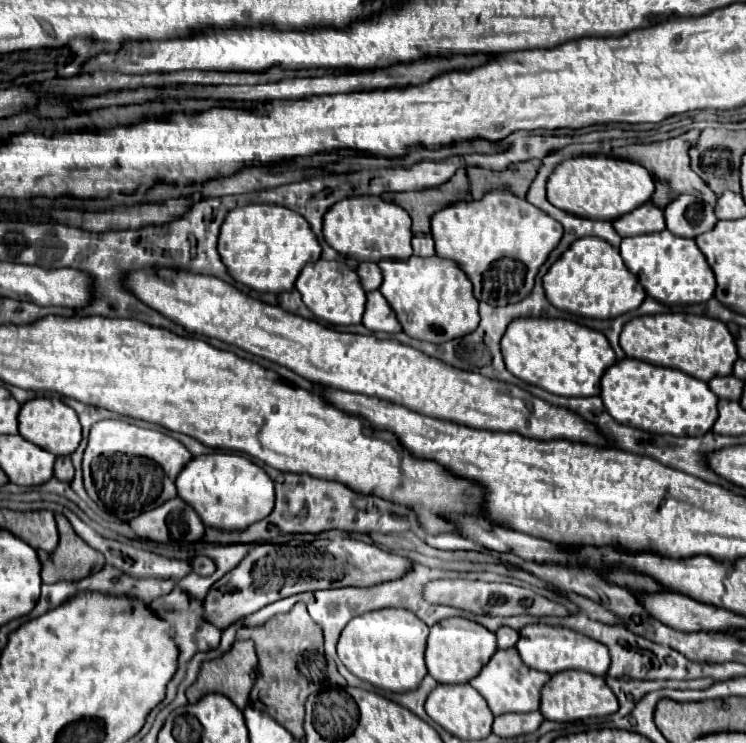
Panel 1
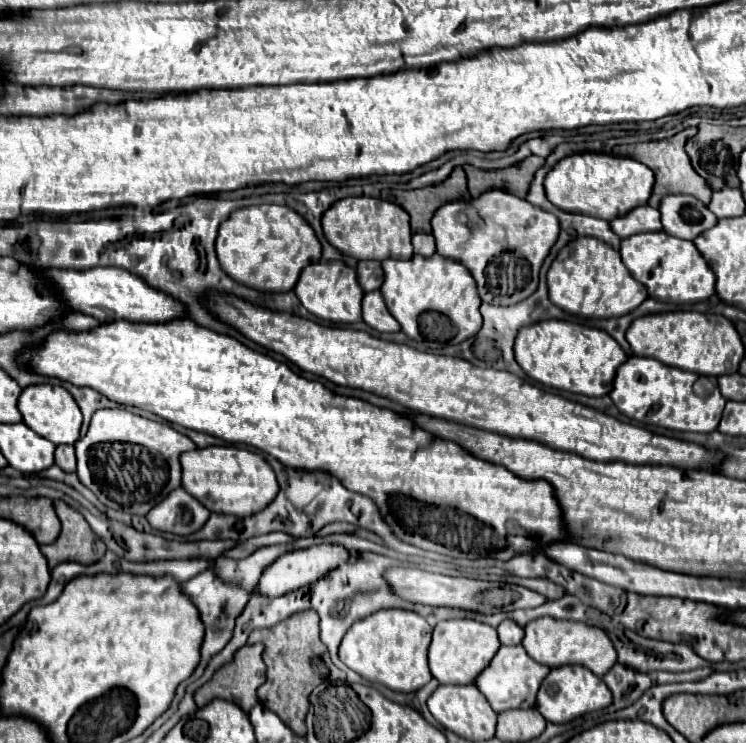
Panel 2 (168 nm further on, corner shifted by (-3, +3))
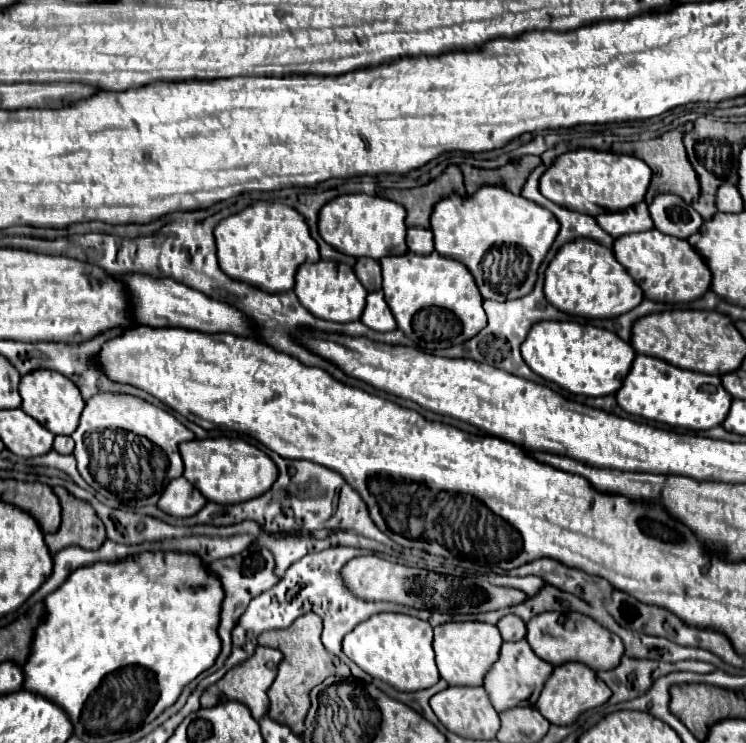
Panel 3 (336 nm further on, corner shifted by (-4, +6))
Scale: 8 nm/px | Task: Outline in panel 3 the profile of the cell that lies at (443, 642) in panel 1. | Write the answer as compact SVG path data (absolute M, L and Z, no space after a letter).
M468 621L468 623L444 623L434 627L436 665L442 679L446 679L448 685L482 685L484 675L500 655L500 645L502 637L496 625Z

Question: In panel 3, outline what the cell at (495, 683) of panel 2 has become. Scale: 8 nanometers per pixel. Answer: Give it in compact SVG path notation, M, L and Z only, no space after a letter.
M526 639L516 641L516 643L504 643L502 651L500 651L500 659L492 665L492 669L486 673L484 677L484 689L494 705L494 709L499 714L506 709L518 707L522 703L526 705L534 705L538 701L538 695L546 683L546 679L550 677L550 673L554 671L554 665L540 659L532 647L528 645Z

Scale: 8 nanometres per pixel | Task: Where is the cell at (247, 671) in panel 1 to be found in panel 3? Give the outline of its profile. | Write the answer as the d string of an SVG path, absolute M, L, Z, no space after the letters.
M258 647L256 653L248 661L244 661L244 663L236 665L234 669L230 669L218 683L214 683L212 687L208 687L204 691L204 695L200 697L202 707L214 707L214 705L218 705L222 701L240 701L252 711L254 719L262 719L266 715L266 711L268 711L268 695L266 695L266 691L270 689L270 685L272 685L272 681L276 677L280 661L282 661L282 651L270 649L270 647Z

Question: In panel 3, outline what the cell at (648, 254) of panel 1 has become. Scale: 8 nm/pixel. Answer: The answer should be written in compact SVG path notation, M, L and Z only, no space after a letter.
M658 229L644 233L622 235L614 241L614 257L626 267L630 277L642 287L644 297L662 303L690 303L710 289L712 275L702 257L690 247L686 239L664 235Z

